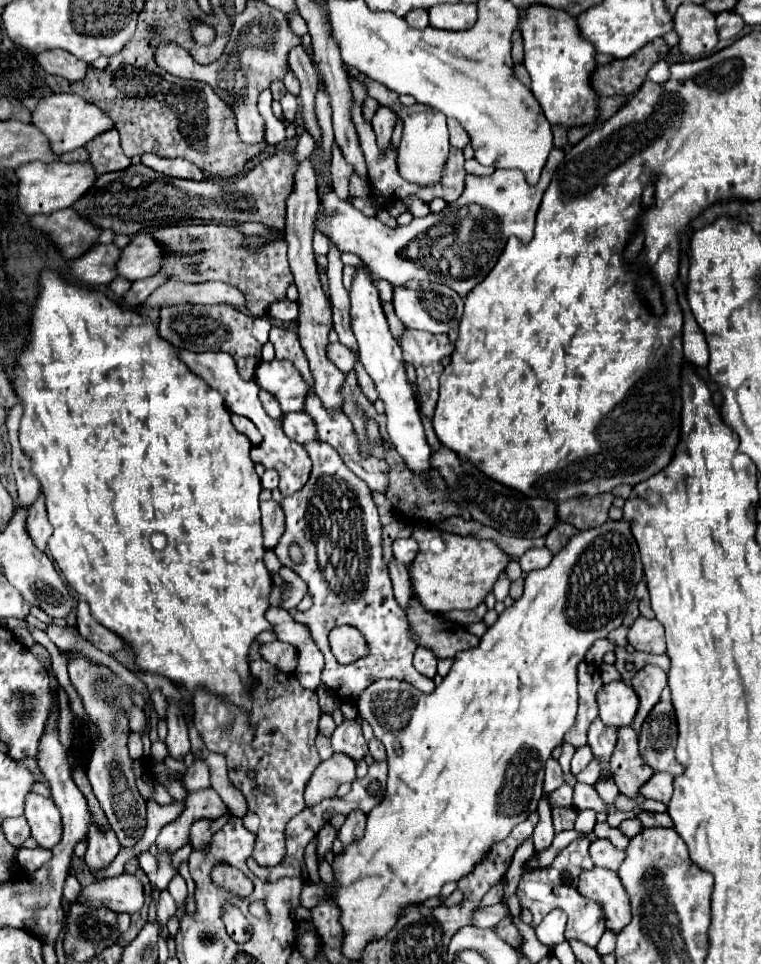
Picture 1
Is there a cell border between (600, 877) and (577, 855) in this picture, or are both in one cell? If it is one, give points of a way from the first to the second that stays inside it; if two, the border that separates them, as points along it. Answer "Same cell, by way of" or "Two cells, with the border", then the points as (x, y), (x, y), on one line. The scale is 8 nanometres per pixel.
Two cells, with the border (576, 881), (579, 879), (579, 875), (581, 874), (581, 871), (583, 869), (590, 869), (593, 868), (595, 865)

